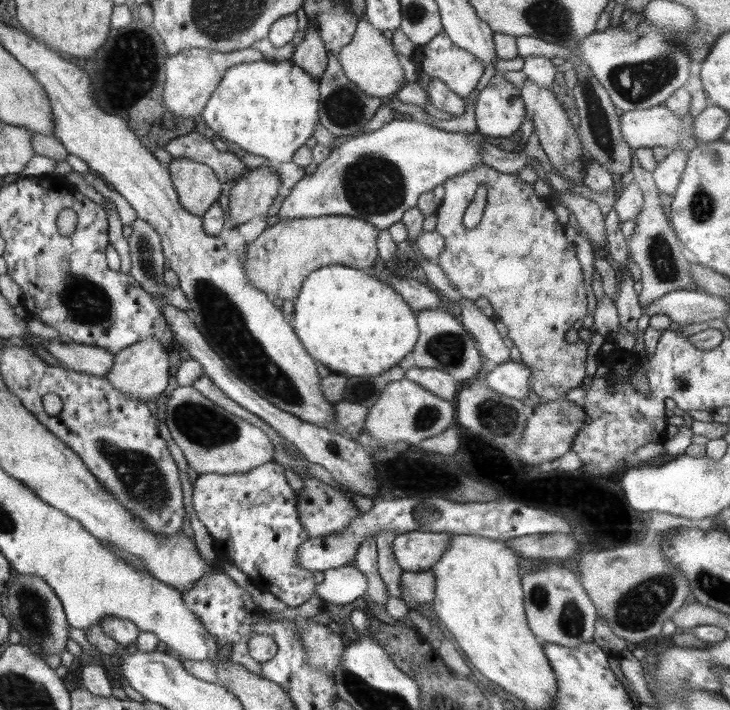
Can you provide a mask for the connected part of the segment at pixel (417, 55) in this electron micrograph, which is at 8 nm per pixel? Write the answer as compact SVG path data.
M442 30L429 43L415 49L412 61L416 66L416 70L426 73L433 79L438 78L448 86L448 89L454 94L458 94L462 100L466 100L470 96L484 74L485 65L468 50L456 46L448 35Z

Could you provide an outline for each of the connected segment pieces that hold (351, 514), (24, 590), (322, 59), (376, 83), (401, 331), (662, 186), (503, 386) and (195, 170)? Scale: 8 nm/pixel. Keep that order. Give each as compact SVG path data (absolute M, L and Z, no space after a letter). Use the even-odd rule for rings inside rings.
M304 478L302 481L303 490L296 496L298 497L298 517L300 517L302 527L308 531L308 538L340 534L342 529L346 529L346 525L359 515L354 503L350 498L346 498L341 490L316 478Z
M11 569L10 586L6 590L8 594L8 618L10 626L20 634L22 646L28 646L30 652L38 658L48 658L48 656L58 656L66 649L70 632L63 604L44 579L36 573L20 574Z
M310 24L304 38L296 45L292 55L293 64L302 67L306 74L319 81L327 67L326 51L318 30Z
M360 18L352 41L340 48L337 59L338 62L340 62L340 66L342 66L342 70L344 70L344 74L346 74L346 78L348 78L352 84L356 84L364 94L381 99L382 97L387 97L394 93L399 94L401 87L406 84L404 70L396 55L397 53L394 50L394 46L392 46L391 40L385 38L382 31L376 30L370 22L364 18Z
M339 264L328 265L314 272L310 272L304 279L304 283L298 298L294 304L294 320L290 323L294 333L298 339L302 341L307 354L315 361L320 362L327 369L332 370L331 373L344 375L346 378L355 376L378 376L384 373L384 370L392 369L393 367L403 366L408 363L408 356L414 351L416 342L419 336L419 327L417 324L417 314L413 312L408 304L402 299L402 296L395 292L395 289L388 284L381 282L378 277L371 275L370 272L359 271L355 268L348 268Z
M672 149L662 162L657 162L653 178L659 192L673 195L678 188L678 183L688 160L688 151Z
M507 361L487 370L484 378L488 388L502 396L526 402L530 389L530 370L524 364Z
M173 158L167 168L178 200L186 212L201 217L210 205L217 202L224 184L216 178L212 168L186 158Z

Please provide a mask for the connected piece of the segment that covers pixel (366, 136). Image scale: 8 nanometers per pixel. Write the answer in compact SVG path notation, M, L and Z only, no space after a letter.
M392 119L386 125L382 125L382 128L374 132L362 133L334 148L314 173L305 175L294 184L276 215L279 216L280 221L298 217L352 215L370 222L379 230L388 229L395 222L402 220L405 210L417 206L422 192L433 190L452 176L464 174L481 166L484 142L488 142L488 138L478 130L446 132L426 123L416 122L414 119Z

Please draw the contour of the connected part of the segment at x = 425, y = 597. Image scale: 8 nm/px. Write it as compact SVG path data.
M403 571L400 576L401 595L408 608L414 608L416 603L427 603L434 599L436 580L432 571L410 572Z

